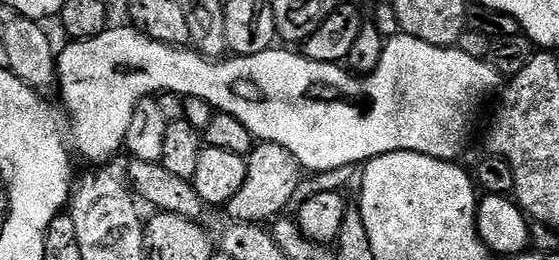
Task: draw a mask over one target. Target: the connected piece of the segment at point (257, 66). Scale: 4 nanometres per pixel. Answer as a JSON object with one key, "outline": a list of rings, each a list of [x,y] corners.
{"outline":[[[132,25],[124,26],[110,26],[103,33],[99,33],[99,37],[66,42],[66,47],[62,51],[60,48],[59,54],[57,55],[57,78],[59,80],[59,88],[61,87],[61,99],[65,102],[65,107],[69,110],[70,117],[73,118],[73,143],[77,146],[77,151],[83,158],[97,163],[93,165],[104,164],[101,163],[104,159],[109,159],[117,150],[119,152],[122,150],[125,138],[127,137],[127,129],[131,129],[131,117],[135,113],[138,101],[140,99],[156,97],[163,91],[170,91],[182,97],[203,97],[203,101],[207,101],[213,106],[214,112],[222,111],[228,115],[234,115],[239,121],[243,121],[243,125],[247,125],[247,129],[253,134],[254,140],[283,145],[283,149],[290,151],[300,161],[302,168],[306,172],[337,171],[340,167],[351,166],[352,163],[364,165],[370,159],[374,159],[380,155],[386,155],[392,151],[414,151],[420,155],[430,155],[436,159],[453,161],[458,158],[456,155],[464,149],[465,142],[469,139],[469,107],[473,111],[479,110],[481,102],[488,97],[489,91],[495,90],[494,92],[496,92],[503,83],[502,76],[498,75],[496,69],[486,62],[486,60],[467,57],[467,53],[463,53],[452,47],[432,47],[410,35],[397,34],[393,38],[390,38],[385,43],[385,52],[381,55],[379,65],[374,71],[362,77],[346,69],[344,66],[335,63],[311,61],[303,53],[297,52],[296,55],[293,52],[296,50],[293,49],[285,49],[289,51],[270,49],[263,53],[255,53],[254,55],[239,55],[226,58],[224,61],[214,61],[205,58],[204,55],[198,55],[196,51],[186,49],[184,46],[155,41],[151,37],[144,35],[142,31],[138,31]]]}

